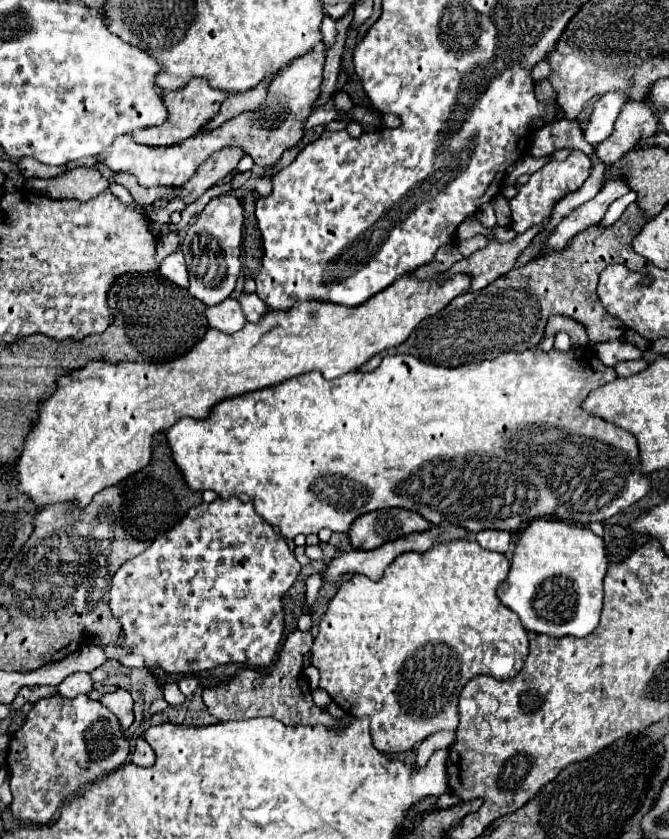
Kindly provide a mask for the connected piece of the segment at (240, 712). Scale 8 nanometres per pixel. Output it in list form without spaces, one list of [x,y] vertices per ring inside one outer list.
[[[294,631],[288,635],[282,645],[276,661],[266,669],[244,669],[226,685],[204,689],[204,703],[208,713],[218,721],[232,719],[252,719],[252,717],[274,717],[284,725],[324,725],[328,729],[344,729],[350,725],[350,717],[332,717],[326,709],[320,709],[312,703],[312,693],[308,679],[302,677],[302,655],[308,653],[306,633]]]

